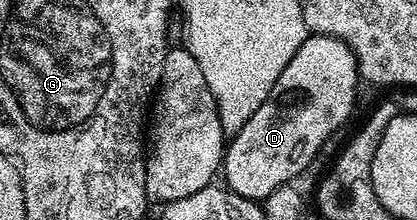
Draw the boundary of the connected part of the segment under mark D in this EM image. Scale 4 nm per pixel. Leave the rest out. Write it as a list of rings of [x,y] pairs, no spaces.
[[[320,35],[306,36],[305,42],[291,55],[291,63],[283,67],[275,87],[271,87],[271,95],[243,123],[241,130],[232,134],[223,158],[224,184],[234,197],[246,197],[249,201],[264,202],[271,191],[280,185],[296,182],[296,177],[312,163],[317,152],[325,145],[325,140],[348,119],[357,105],[357,55],[338,37],[322,37]]]

